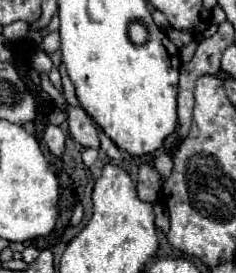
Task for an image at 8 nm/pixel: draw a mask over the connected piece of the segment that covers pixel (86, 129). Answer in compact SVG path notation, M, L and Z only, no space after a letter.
M63 64L59 66L59 72L61 72L61 78L63 78L63 94L65 94L67 102L69 102L67 116L69 116L69 130L71 130L71 136L73 136L79 144L83 144L83 146L99 148L99 134L97 134L93 122L87 118L85 110L79 106L77 96L75 96L75 86L73 86L73 82L69 80L67 70L65 70Z

